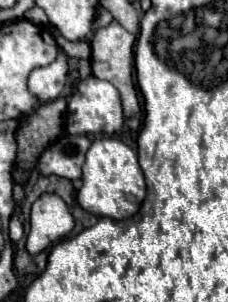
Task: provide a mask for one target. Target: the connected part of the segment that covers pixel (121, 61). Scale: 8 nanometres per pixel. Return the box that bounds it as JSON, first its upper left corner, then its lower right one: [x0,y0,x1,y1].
[91,20,141,118]

